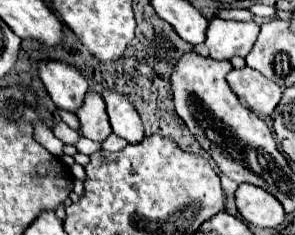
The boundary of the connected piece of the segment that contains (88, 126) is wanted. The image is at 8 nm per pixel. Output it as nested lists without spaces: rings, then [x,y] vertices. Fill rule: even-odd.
[[[86,93],[84,105],[80,107],[80,111],[76,115],[80,119],[80,135],[82,137],[94,139],[94,141],[104,141],[112,133],[100,95]]]

